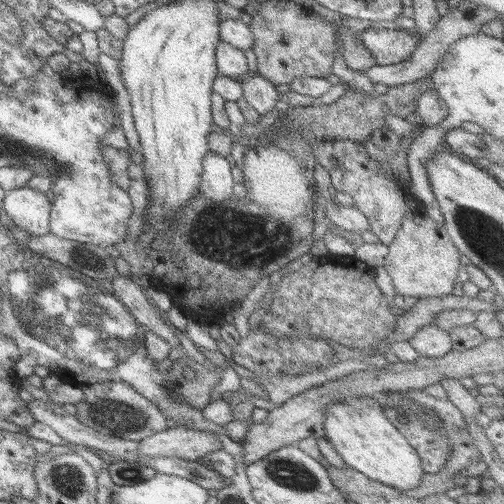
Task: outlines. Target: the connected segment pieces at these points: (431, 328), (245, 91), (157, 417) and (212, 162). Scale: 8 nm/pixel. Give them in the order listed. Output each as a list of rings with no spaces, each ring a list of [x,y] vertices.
[[[432,323],[421,326],[408,344],[415,350],[419,357],[438,357],[450,351],[451,344],[448,334],[443,328],[437,328]]]
[[[253,74],[242,81],[241,99],[245,100],[259,116],[274,108],[275,101],[282,98],[275,85],[266,78]]]
[[[103,381],[82,385],[80,389],[84,394],[85,403],[75,404],[76,419],[101,434],[139,441],[167,428],[166,416],[151,401],[143,398],[128,384],[119,381]]]
[[[207,151],[201,161],[202,171],[197,186],[198,194],[209,202],[229,201],[234,185],[225,157]]]

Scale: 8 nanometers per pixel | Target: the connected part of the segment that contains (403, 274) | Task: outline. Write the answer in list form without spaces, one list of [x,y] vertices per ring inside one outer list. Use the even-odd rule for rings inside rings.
[[[408,212],[391,243],[382,267],[387,271],[391,286],[399,296],[415,299],[443,297],[451,294],[457,271],[461,269],[459,252],[451,244],[443,225],[432,222],[421,212]]]

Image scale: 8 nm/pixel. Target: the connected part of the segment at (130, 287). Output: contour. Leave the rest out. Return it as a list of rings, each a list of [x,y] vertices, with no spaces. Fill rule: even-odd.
[[[117,275],[111,281],[111,286],[111,294],[117,301],[120,301],[137,324],[146,332],[151,332],[159,340],[165,340],[169,344],[169,348],[179,347],[179,341],[175,338],[172,330],[169,330],[155,313],[151,304],[147,302],[144,290],[137,281]]]

